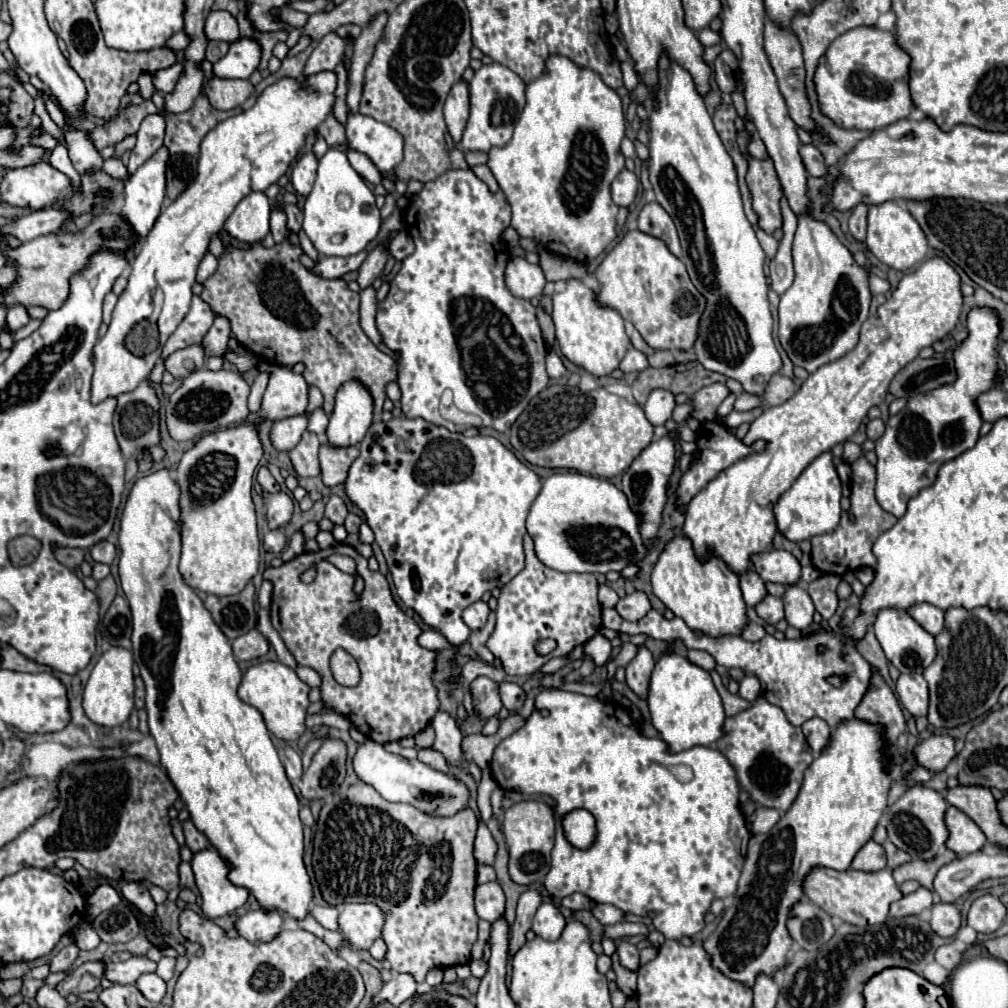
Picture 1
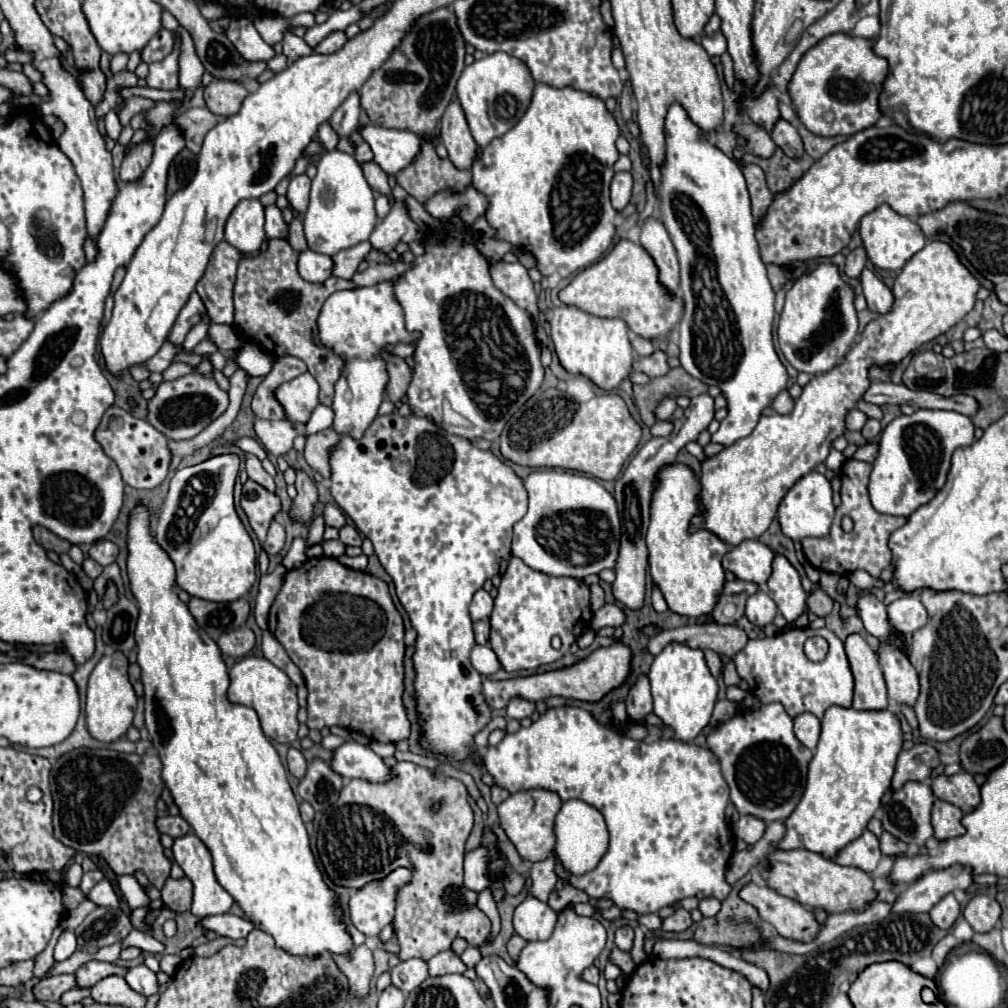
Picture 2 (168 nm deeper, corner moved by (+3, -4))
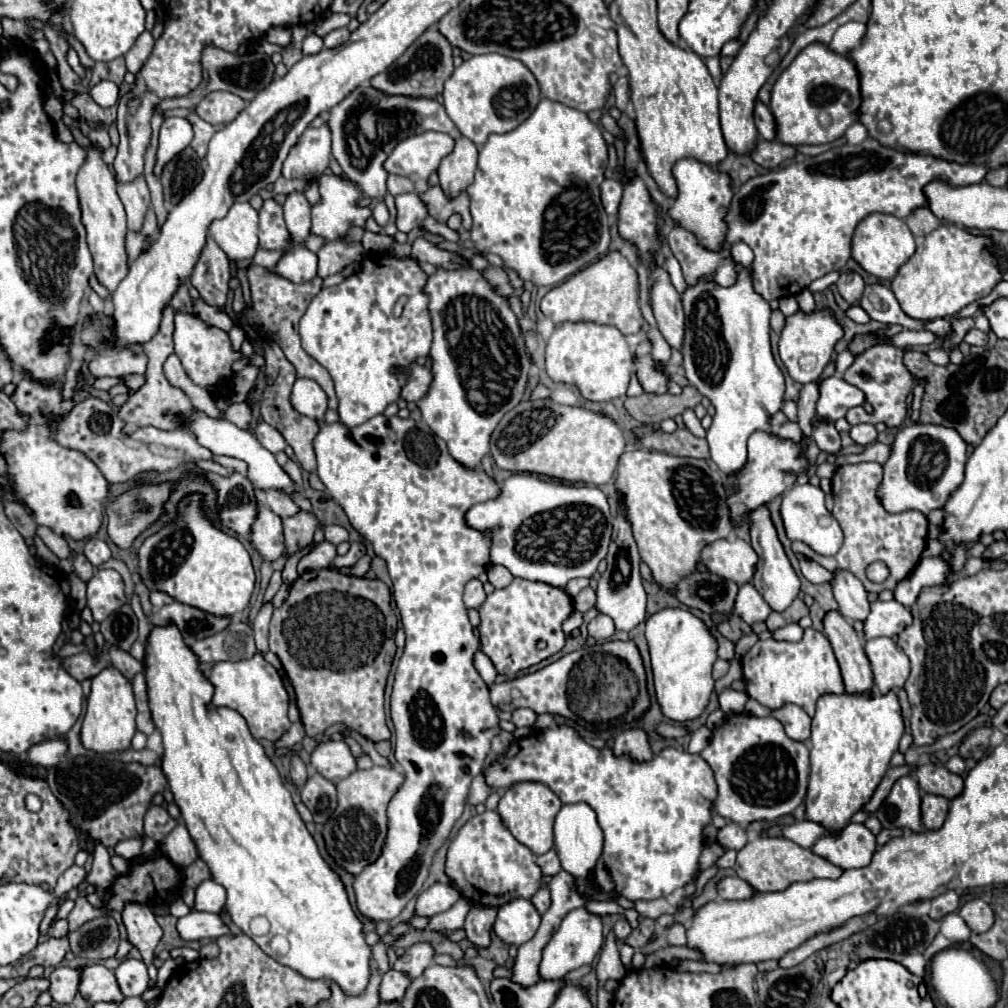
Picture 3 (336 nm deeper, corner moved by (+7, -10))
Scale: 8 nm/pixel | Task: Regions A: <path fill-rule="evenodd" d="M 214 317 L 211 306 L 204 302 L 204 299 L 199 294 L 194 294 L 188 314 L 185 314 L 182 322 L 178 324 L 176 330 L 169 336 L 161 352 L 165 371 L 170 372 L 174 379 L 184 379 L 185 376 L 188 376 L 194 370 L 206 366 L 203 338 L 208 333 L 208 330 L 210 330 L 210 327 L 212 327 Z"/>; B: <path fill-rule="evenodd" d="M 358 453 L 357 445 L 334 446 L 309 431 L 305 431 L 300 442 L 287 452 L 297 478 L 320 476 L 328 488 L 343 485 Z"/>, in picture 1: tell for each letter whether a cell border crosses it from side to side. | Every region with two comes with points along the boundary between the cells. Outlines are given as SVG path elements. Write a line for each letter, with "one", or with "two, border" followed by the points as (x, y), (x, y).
A: two, border (202, 343), (186, 345), (176, 349), (163, 359)
B: two, border (322, 439), (318, 449), (320, 475)

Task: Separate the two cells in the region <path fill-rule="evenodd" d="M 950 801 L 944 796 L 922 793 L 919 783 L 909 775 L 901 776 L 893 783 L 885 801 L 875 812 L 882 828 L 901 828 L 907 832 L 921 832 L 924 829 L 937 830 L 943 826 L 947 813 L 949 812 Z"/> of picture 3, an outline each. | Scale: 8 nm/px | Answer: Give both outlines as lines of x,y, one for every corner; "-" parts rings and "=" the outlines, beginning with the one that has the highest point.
909,775
901,776
893,783
885,801
875,812
882,828
901,828
907,832
921,832
922,790
919,783
=
922,793
921,798
921,822
924,829
937,830
943,826
950,801
944,796

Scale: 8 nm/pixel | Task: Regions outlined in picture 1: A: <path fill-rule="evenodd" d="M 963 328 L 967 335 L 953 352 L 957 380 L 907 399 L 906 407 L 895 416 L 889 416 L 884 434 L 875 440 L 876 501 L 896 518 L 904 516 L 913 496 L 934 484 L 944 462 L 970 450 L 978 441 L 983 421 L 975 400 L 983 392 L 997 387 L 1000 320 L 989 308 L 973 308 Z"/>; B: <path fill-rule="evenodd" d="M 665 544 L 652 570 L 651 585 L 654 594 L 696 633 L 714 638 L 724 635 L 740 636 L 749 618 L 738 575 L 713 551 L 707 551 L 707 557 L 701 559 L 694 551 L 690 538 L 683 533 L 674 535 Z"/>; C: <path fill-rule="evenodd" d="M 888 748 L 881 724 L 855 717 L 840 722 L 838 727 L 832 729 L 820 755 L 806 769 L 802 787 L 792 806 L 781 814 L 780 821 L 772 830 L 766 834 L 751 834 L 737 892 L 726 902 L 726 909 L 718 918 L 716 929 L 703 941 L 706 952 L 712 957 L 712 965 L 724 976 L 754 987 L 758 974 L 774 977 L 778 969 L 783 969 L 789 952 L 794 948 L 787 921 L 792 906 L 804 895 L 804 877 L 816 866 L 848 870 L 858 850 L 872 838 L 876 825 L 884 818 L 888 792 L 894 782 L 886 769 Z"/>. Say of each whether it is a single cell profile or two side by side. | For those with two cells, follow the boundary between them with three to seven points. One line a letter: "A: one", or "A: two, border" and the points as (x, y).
A: one
B: one
C: one

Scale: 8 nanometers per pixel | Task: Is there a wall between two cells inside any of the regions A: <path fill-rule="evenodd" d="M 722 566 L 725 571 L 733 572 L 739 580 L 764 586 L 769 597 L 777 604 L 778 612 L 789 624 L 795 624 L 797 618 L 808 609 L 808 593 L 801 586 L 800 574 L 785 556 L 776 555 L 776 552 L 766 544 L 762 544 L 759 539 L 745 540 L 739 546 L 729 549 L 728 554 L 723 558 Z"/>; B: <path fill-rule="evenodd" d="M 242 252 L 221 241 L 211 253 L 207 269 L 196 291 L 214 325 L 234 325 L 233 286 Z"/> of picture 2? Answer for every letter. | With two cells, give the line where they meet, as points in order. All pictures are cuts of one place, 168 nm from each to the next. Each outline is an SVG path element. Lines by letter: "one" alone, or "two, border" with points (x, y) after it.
A: two, border (776, 555), (771, 571), (764, 587)
B: one

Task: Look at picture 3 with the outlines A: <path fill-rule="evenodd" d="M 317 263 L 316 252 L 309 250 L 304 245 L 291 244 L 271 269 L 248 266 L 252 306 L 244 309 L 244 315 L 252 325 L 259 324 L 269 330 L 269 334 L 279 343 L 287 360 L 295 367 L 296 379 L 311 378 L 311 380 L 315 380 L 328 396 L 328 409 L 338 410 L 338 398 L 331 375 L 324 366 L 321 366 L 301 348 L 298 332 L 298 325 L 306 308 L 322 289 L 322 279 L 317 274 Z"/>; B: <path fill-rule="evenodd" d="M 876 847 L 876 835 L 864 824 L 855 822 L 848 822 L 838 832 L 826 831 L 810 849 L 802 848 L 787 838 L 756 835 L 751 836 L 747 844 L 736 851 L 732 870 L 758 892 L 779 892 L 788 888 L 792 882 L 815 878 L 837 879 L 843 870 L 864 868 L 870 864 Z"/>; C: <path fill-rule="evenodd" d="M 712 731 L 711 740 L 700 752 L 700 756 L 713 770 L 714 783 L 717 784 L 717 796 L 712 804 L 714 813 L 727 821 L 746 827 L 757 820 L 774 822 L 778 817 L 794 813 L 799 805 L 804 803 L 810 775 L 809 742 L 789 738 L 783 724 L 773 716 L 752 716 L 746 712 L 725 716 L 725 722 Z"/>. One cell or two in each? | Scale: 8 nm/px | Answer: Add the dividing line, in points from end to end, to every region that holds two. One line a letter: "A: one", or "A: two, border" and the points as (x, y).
A: two, border (270, 271), (295, 283), (308, 281), (317, 275)
B: two, border (809, 849), (826, 859), (842, 870)
C: one

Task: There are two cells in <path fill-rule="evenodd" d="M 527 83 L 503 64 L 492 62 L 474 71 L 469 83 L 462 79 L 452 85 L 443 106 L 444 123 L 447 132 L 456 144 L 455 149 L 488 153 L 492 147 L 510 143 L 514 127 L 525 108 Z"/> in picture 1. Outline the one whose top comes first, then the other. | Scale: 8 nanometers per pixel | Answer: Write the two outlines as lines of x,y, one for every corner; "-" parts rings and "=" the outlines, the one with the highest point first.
492,62
484,64
474,71
474,77
468,83
469,117
463,138
455,149
466,153
467,151
480,151
488,153
492,147
506,146
510,143
514,127
525,108
527,83
503,64
=
462,79
452,85
446,103
443,106
444,123
447,132
458,145
463,138
469,117
469,88

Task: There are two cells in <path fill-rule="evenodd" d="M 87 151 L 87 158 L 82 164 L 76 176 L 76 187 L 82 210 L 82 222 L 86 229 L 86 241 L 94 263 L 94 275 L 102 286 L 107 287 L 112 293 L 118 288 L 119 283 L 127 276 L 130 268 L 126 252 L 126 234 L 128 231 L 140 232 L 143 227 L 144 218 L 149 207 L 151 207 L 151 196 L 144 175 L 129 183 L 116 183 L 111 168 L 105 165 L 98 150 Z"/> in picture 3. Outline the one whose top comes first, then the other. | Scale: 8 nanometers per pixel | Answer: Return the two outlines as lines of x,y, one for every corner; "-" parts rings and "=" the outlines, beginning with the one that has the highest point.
98,150
87,151
87,158
76,176
76,187
86,229
86,241
94,263
94,275
112,293
127,276
130,268
126,252
126,212
117,195
116,180
111,168
105,165
=
144,175
129,183
116,183
116,191
126,212
128,231
140,232
144,218
151,207
151,196

